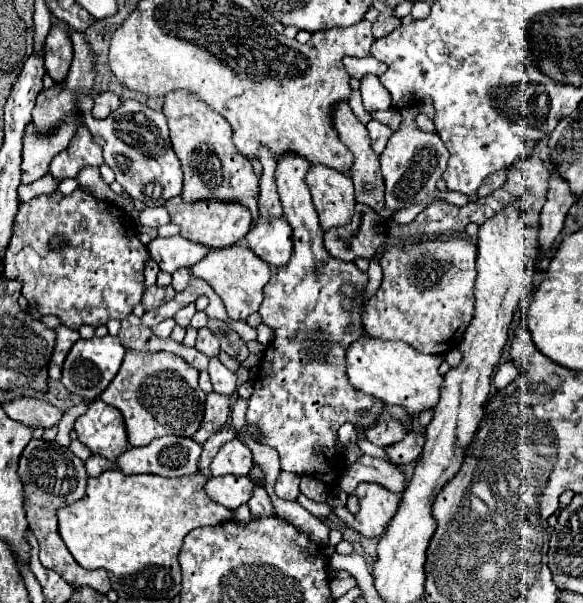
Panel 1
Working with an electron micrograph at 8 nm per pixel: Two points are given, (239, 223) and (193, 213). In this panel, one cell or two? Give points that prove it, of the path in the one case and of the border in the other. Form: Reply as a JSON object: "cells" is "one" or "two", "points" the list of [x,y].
{"cells":"one","points":[[241,227],[221,233]]}

